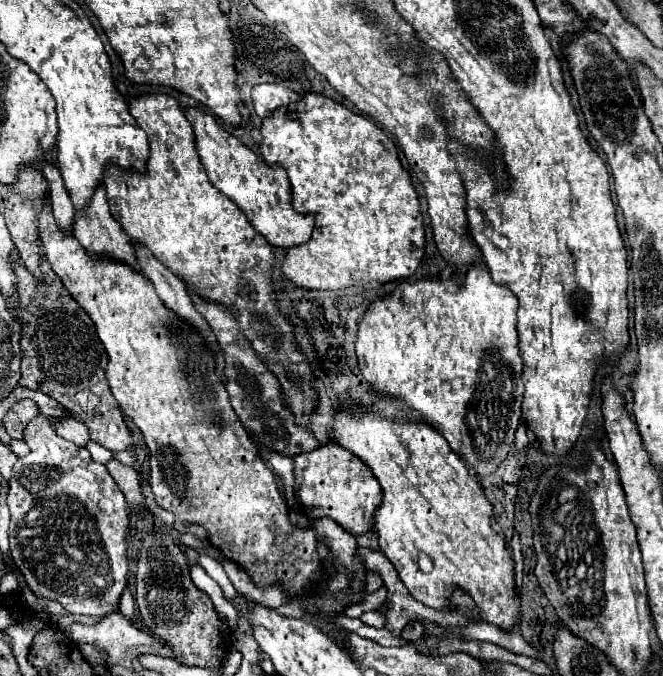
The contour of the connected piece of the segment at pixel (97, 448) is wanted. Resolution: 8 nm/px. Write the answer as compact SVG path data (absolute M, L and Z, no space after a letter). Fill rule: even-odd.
M92 440L88 441L86 448L90 452L92 460L103 465L106 465L113 458L113 454L108 449Z

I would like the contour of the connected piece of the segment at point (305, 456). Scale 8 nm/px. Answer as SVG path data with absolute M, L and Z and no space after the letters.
M324 443L314 451L296 453L292 461L294 495L310 519L330 517L354 535L372 529L372 513L380 505L382 491L374 473L354 453L336 443Z

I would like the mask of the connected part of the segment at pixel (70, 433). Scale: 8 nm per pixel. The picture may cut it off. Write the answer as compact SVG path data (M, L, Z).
M58 417L58 419L54 421L54 425L56 425L56 429L58 429L58 431L56 431L58 435L62 435L64 439L68 439L68 441L72 441L72 443L76 443L76 445L86 445L86 441L90 439L86 425L82 425L80 421L76 421L76 419L72 419L72 417Z

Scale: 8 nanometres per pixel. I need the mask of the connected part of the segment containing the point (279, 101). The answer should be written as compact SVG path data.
M260 83L252 87L252 103L254 109L260 117L266 117L270 111L278 109L280 105L298 101L298 93L282 87L282 85L272 85L272 83Z

